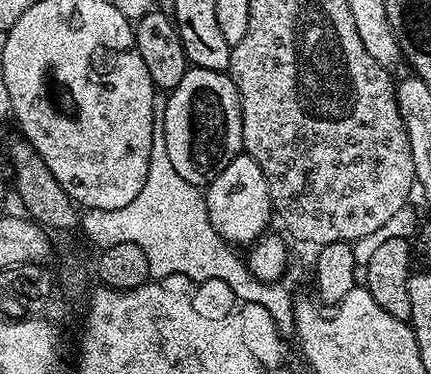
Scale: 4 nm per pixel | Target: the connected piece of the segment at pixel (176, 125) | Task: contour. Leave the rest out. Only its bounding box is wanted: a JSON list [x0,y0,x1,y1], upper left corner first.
[165,67,242,186]

